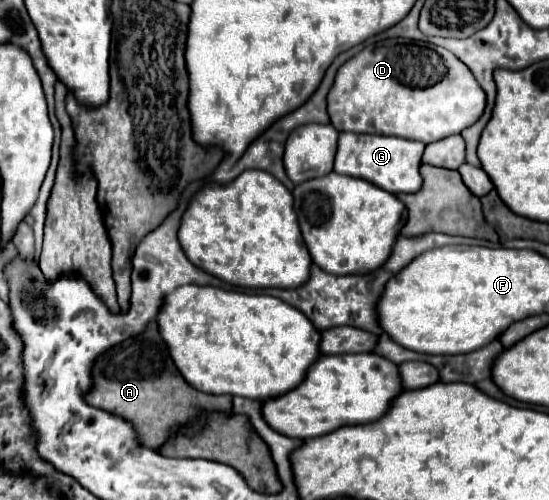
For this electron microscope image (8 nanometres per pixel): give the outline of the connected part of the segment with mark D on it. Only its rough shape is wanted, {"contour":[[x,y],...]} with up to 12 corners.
{"contour":[[394,38],[340,66],[338,132],[424,144],[478,122],[460,58]]}

